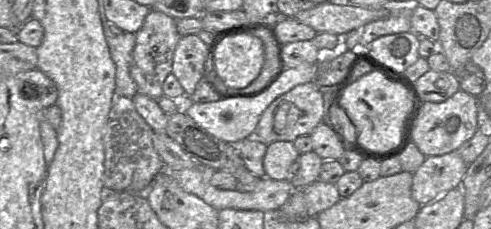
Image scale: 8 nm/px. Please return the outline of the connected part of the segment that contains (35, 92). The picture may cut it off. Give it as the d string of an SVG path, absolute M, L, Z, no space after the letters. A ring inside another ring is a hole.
M38 68L21 72L16 77L24 98L39 102L42 108L53 106L56 103L58 98L56 85Z

